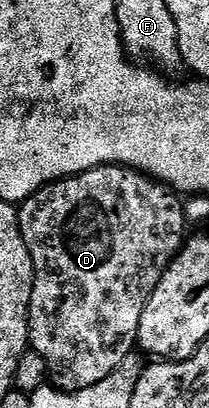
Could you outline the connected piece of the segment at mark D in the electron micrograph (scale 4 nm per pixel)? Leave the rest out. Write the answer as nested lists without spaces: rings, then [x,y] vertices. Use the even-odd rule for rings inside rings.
[[[109,164],[83,172],[80,176],[69,176],[65,180],[56,180],[55,183],[48,184],[22,205],[21,216],[25,221],[23,234],[27,238],[27,245],[31,248],[31,256],[35,259],[35,286],[31,299],[30,347],[45,358],[49,365],[50,375],[54,379],[56,376],[60,380],[58,383],[64,389],[78,390],[97,386],[97,382],[109,378],[109,374],[118,370],[125,362],[125,358],[136,351],[141,316],[145,314],[149,298],[153,294],[153,290],[157,290],[157,282],[161,282],[165,270],[175,260],[175,256],[183,247],[185,237],[188,235],[189,221],[184,201],[181,199],[180,193],[173,188],[168,188],[163,181],[155,179],[154,176],[146,176],[144,172],[139,172],[136,168],[124,168],[117,164]]]

